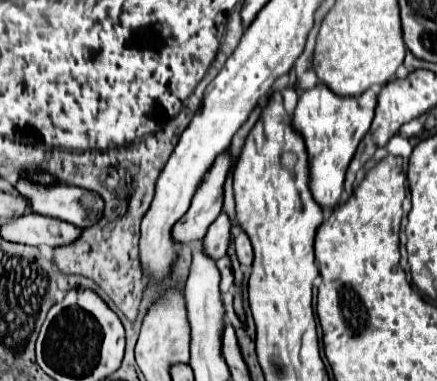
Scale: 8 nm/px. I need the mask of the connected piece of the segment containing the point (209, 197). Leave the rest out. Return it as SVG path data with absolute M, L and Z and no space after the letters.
M225 151L215 159L209 173L205 173L205 179L199 185L189 211L173 225L171 237L175 243L183 245L205 237L205 231L221 213L223 181L227 177L229 167L231 167L231 153Z

